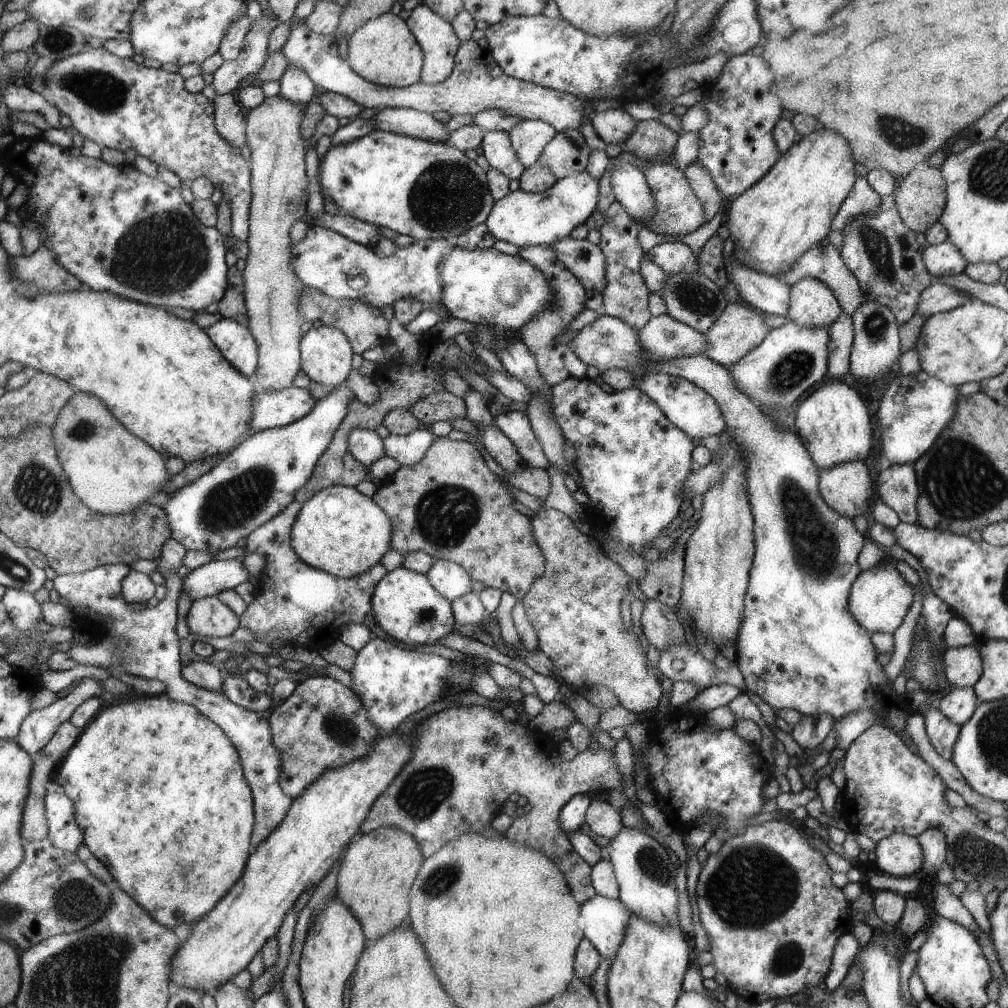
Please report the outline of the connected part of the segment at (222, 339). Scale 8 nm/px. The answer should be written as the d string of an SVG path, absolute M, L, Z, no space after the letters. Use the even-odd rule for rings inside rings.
M222 317L205 329L231 364L249 376L255 375L259 358L258 341L247 325Z

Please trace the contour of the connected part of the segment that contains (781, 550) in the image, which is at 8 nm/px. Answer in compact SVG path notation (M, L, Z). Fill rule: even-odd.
M602 315L592 324L578 330L571 342L566 345L575 353L577 358L581 359L581 362L585 366L595 366L600 373L607 369L621 369L631 373L632 371L641 371L644 368L646 371L645 373L659 372L666 375L673 375L674 377L691 381L693 384L703 388L710 393L719 404L719 408L721 408L721 411L723 412L723 417L725 417L726 434L737 445L740 445L740 448L744 453L746 495L748 496L751 514L754 519L753 562L750 564L749 582L746 584L741 631L738 633L738 638L733 642L733 645L738 648L738 658L734 661L734 664L737 665L737 668L742 672L741 676L744 678L746 691L757 694L757 696L759 696L763 702L766 702L773 710L796 710L802 715L821 715L824 713L825 715L832 716L834 722L850 713L853 713L854 711L859 711L860 709L871 709L875 713L881 713L880 716L884 723L881 725L885 727L890 726L894 733L902 735L900 736L902 740L910 740L909 734L905 734L904 732L906 720L908 719L907 710L901 708L901 706L891 706L891 702L889 702L889 706L887 706L887 710L885 710L885 700L873 700L873 698L903 698L903 696L899 696L899 694L893 692L891 682L883 676L881 665L879 665L875 659L876 650L873 648L870 634L851 616L851 613L847 608L850 588L860 571L857 564L857 555L867 540L864 538L862 533L855 528L853 520L836 513L834 509L829 508L826 501L822 499L821 492L819 492L818 488L819 468L814 461L811 460L810 453L807 452L805 445L802 443L802 440L799 440L797 434L791 429L782 427L777 421L774 421L771 417L768 417L765 413L761 412L751 399L748 399L744 394L741 394L737 388L735 388L735 384L731 381L729 374L727 374L726 368L723 365L713 362L713 360L707 358L705 355L685 355L682 357L666 358L663 359L662 362L653 361L650 363L648 361L648 354L642 351L642 348L638 343L638 330L627 326L627 324L622 323L619 319Z

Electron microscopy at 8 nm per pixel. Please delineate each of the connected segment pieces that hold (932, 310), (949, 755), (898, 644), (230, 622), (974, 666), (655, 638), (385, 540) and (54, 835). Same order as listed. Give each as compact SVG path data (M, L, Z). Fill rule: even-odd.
M932 282L920 295L916 313L919 313L926 319L937 312L958 307L968 300L968 294L961 293L939 282Z
M937 701L933 702L923 714L924 729L931 746L935 752L945 760L953 759L953 746L957 742L959 725L947 720L942 712L936 707Z
M915 588L913 600L901 620L901 624L892 632L893 651L889 662L883 668L887 668L887 676L891 676L891 680L895 680L897 675L901 673L906 662L906 658L911 648L911 639L914 633L917 619L920 616L922 604L922 589Z
M203 597L194 601L185 618L189 632L207 639L233 635L242 626L242 619L219 597Z
M978 647L948 648L942 654L942 666L950 687L971 687L979 680L982 662Z
M645 598L640 615L640 629L648 644L663 651L668 645L684 640L684 626L666 604Z
M343 485L322 488L306 500L299 509L290 530L290 544L300 561L341 579L361 575L379 563L381 557L391 548L391 538L392 522L379 504L372 497L360 493L355 487Z
M64 791L49 793L45 799L50 826L48 838L57 848L76 852L84 843L84 830L76 819L74 800Z

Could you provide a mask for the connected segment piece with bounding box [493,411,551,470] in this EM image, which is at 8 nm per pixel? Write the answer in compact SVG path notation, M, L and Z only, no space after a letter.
M507 411L493 418L498 429L511 441L511 444L514 444L526 466L546 470L551 465L532 433L524 412Z

